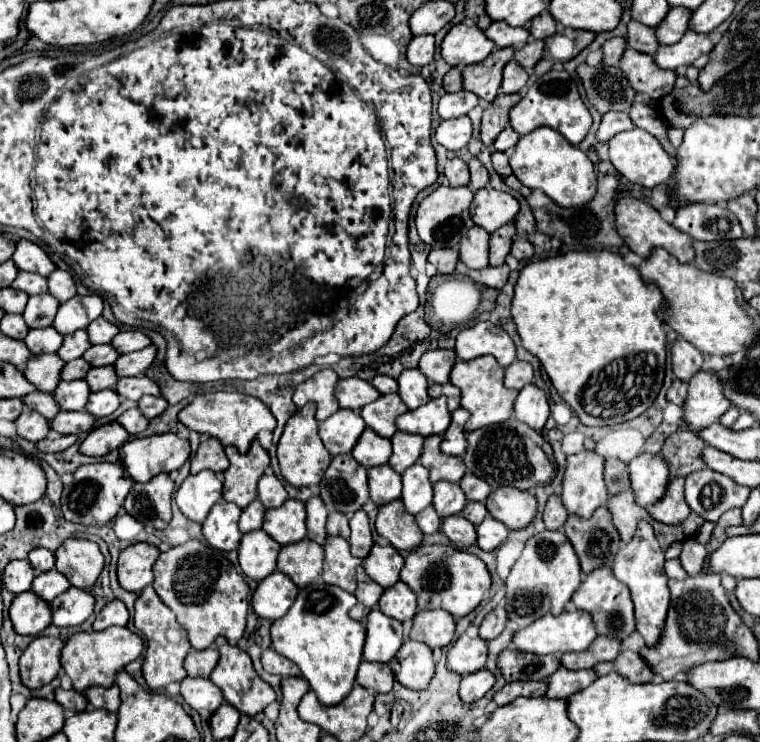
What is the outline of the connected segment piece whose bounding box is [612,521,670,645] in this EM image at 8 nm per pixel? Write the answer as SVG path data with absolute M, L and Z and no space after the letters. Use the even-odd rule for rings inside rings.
M642 521L630 539L630 543L624 543L614 559L614 577L618 577L620 583L624 583L630 589L634 607L636 607L636 629L646 639L646 645L654 645L660 637L668 603L670 603L670 591L668 591L668 577L664 573L664 551L660 549L652 527Z

